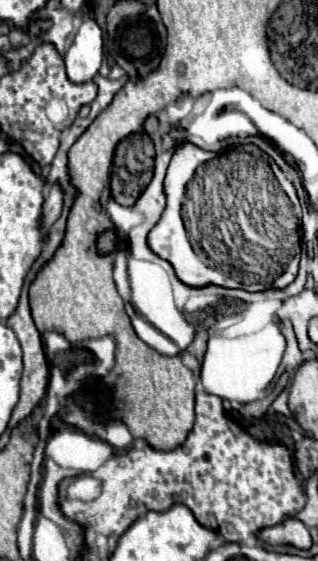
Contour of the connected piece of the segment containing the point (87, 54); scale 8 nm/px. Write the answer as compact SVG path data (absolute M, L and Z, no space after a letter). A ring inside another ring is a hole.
M84 18L64 56L70 82L92 82L102 64L102 30L92 18Z

